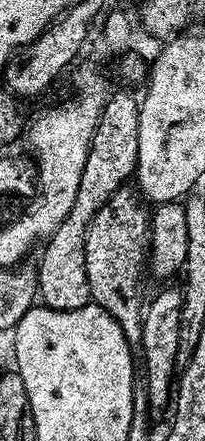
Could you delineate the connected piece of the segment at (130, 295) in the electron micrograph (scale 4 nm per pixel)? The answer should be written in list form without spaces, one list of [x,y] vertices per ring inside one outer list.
[[[121,188],[109,200],[100,207],[99,211],[96,212],[94,219],[92,219],[90,227],[87,230],[87,242],[86,242],[86,260],[87,260],[87,276],[88,276],[88,288],[90,289],[90,296],[93,305],[104,308],[104,312],[108,312],[108,316],[112,316],[112,320],[116,320],[116,324],[120,324],[120,328],[124,332],[124,336],[128,340],[128,344],[132,348],[141,347],[142,344],[142,319],[144,317],[144,298],[142,302],[142,270],[144,274],[144,267],[148,262],[148,247],[150,244],[150,220],[148,217],[148,210],[142,207],[144,205],[143,199],[139,197],[133,190],[129,188]]]

